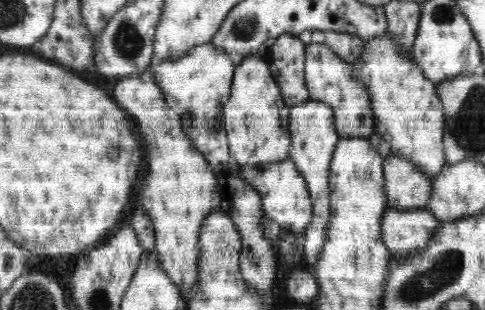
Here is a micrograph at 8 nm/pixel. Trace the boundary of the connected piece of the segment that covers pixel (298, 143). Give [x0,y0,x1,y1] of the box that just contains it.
[288,99,340,267]

